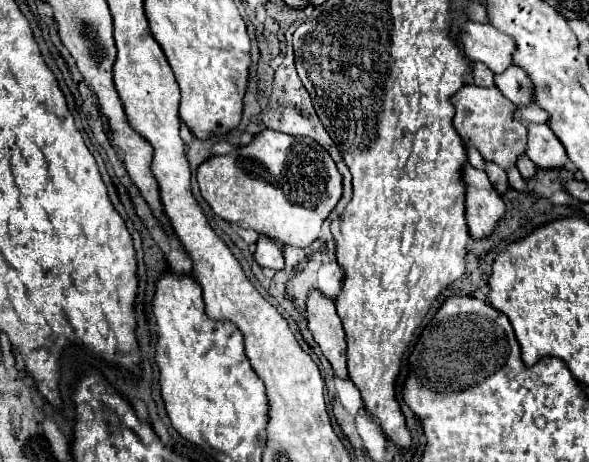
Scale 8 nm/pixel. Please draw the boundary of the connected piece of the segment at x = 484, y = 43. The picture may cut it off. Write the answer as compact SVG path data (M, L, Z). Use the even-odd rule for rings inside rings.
M468 22L460 32L460 42L470 60L484 62L494 74L512 66L516 44L508 34L498 32L492 24Z

